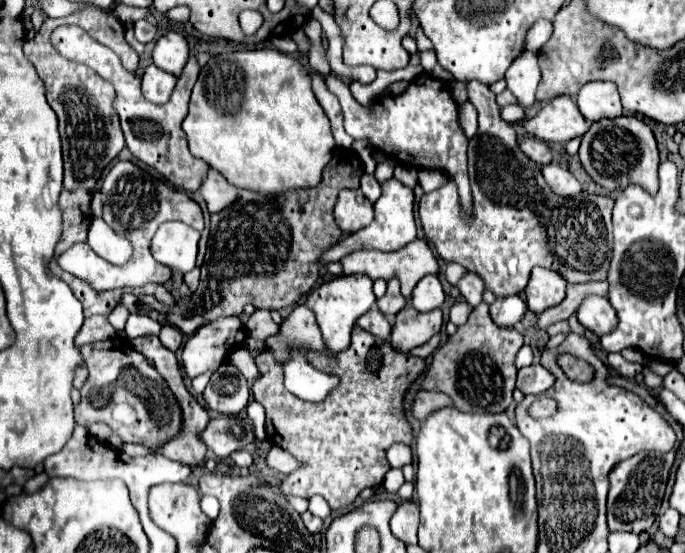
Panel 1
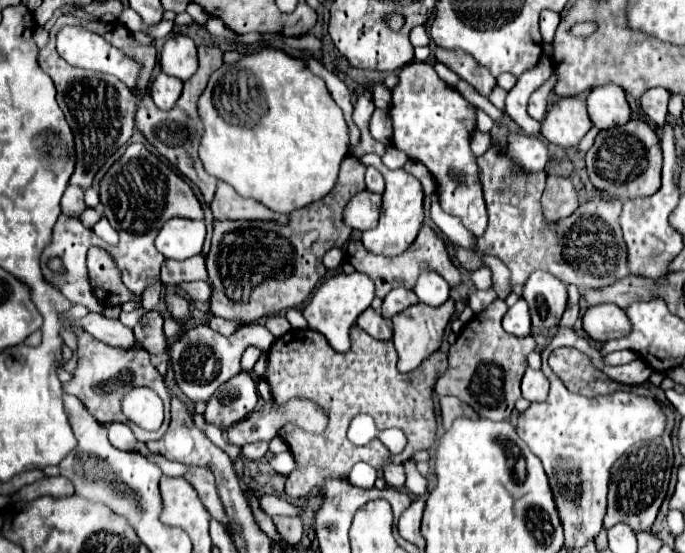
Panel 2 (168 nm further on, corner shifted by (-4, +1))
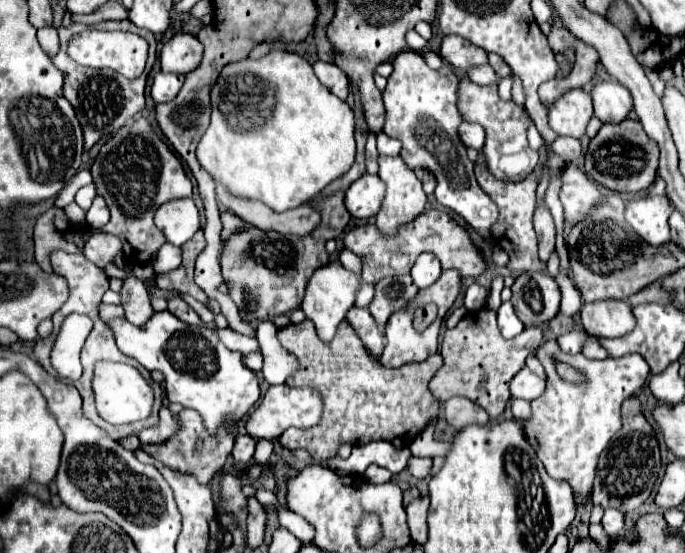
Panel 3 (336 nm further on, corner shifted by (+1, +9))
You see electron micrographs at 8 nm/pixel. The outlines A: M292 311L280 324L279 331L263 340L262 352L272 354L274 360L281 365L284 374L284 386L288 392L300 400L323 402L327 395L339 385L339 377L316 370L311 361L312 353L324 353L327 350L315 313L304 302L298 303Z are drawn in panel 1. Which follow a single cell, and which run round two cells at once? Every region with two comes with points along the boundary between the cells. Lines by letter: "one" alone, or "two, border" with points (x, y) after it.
A: one

